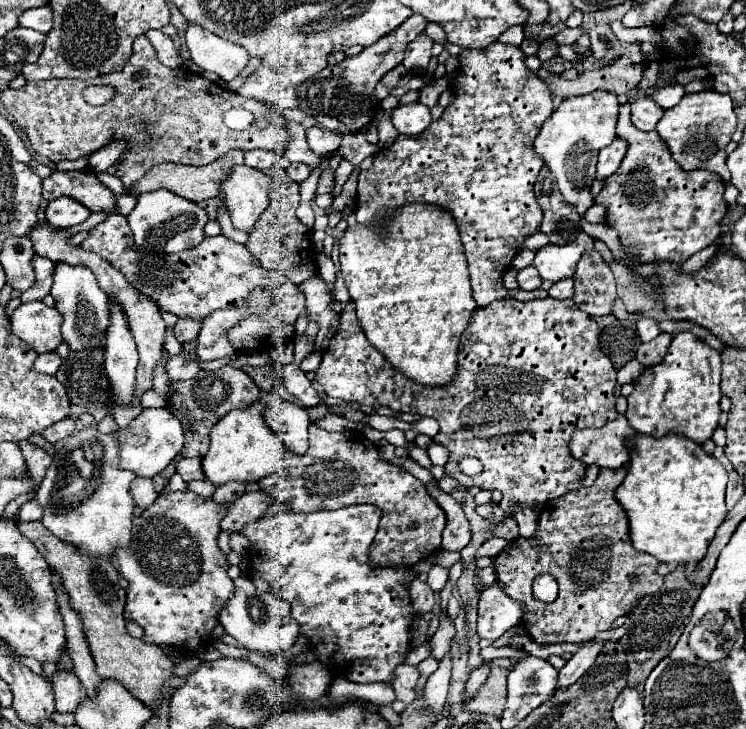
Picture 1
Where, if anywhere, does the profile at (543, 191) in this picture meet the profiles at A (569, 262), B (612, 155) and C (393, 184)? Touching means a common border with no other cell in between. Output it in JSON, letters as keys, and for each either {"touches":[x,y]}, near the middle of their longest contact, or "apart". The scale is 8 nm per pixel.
{"A":{"touches":[569,242]},"B":"apart","C":{"touches":[536,197]}}

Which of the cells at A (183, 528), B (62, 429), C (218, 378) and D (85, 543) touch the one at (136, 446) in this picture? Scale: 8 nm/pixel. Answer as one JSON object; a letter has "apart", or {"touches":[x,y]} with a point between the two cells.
{"A":"apart","B":"apart","C":{"touches":[181,427]},"D":{"touches":[120,458]}}

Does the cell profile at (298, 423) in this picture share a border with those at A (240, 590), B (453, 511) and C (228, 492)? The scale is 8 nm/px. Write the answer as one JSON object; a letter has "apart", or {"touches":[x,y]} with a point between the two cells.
{"A":"apart","B":"apart","C":"apart"}

